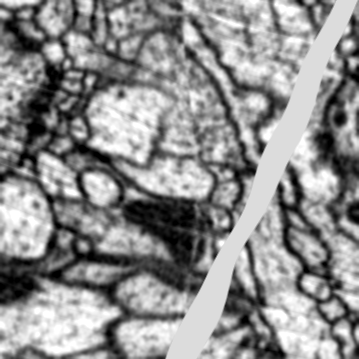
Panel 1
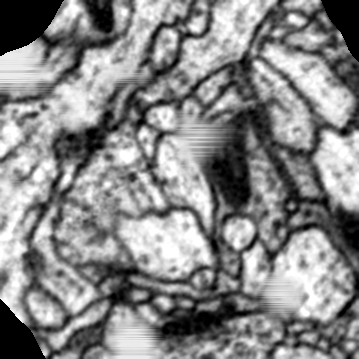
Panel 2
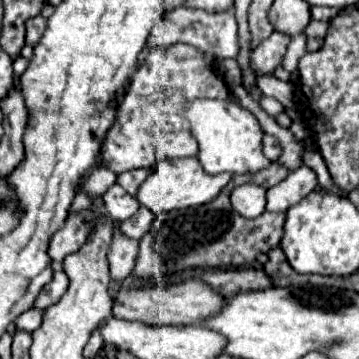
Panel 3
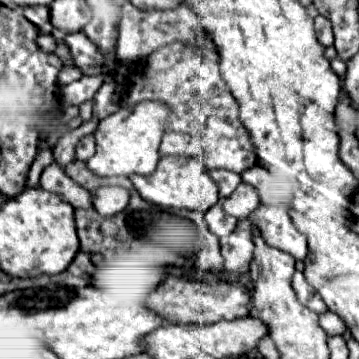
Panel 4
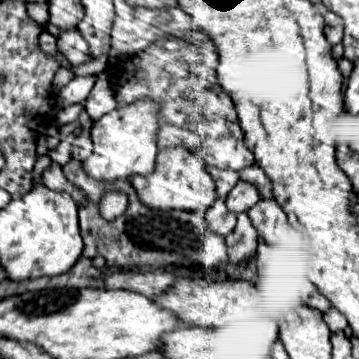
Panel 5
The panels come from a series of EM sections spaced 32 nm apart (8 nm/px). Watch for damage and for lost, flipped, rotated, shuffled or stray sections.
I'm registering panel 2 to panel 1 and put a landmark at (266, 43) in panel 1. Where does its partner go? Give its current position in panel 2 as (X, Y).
(10, 170)

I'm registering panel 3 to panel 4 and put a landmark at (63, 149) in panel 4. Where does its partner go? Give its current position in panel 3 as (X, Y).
(295, 149)

